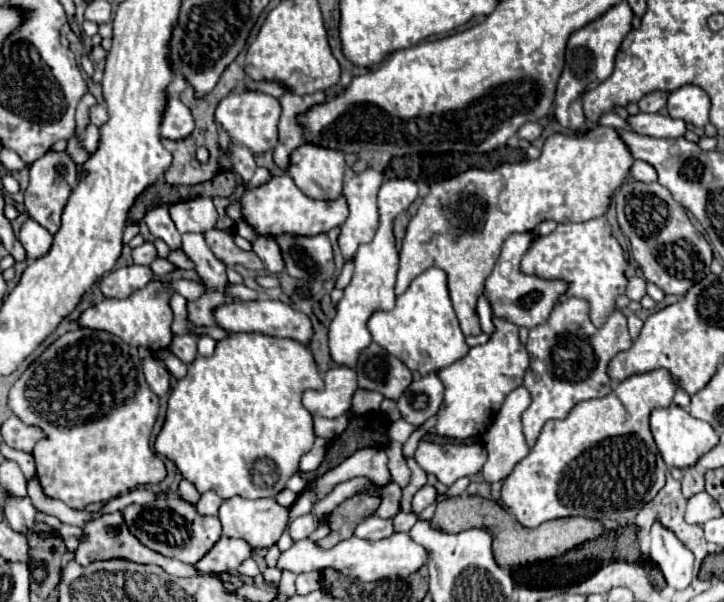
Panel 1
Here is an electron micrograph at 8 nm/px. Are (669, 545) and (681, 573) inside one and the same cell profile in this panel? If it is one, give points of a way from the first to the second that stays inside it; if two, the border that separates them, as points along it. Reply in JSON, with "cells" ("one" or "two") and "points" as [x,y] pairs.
{"cells":"one","points":[[679,559]]}

